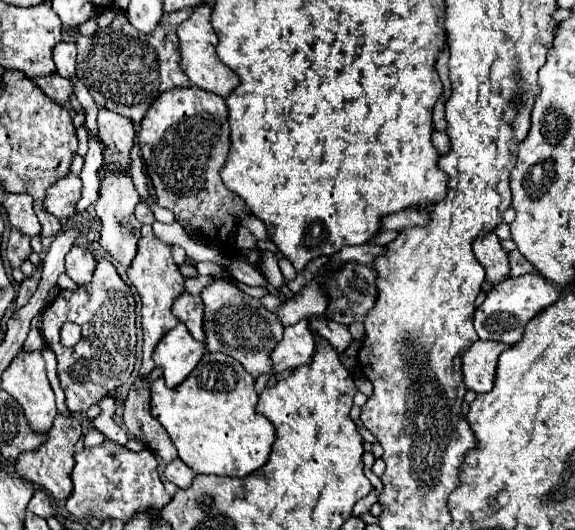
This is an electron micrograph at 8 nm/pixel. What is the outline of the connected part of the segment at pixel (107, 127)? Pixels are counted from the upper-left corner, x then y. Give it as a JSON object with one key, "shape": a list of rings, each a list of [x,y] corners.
{"shape":[[[100,109],[98,113],[98,137],[106,147],[106,165],[98,169],[98,177],[108,177],[114,173],[130,175],[130,151],[134,147],[134,125],[130,119],[116,115],[114,111]]]}

